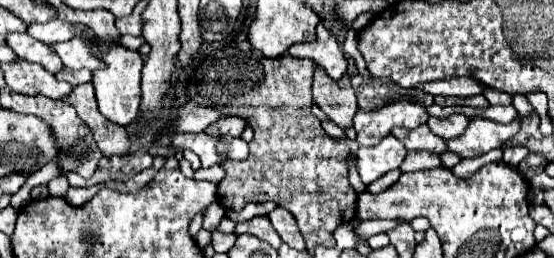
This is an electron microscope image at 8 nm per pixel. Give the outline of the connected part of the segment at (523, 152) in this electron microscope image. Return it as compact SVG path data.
M516 146L504 149L503 160L518 169L519 163L529 154L529 150L523 146Z

